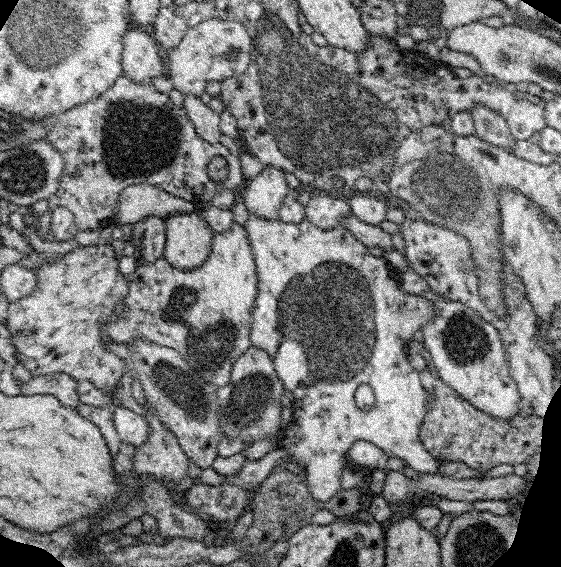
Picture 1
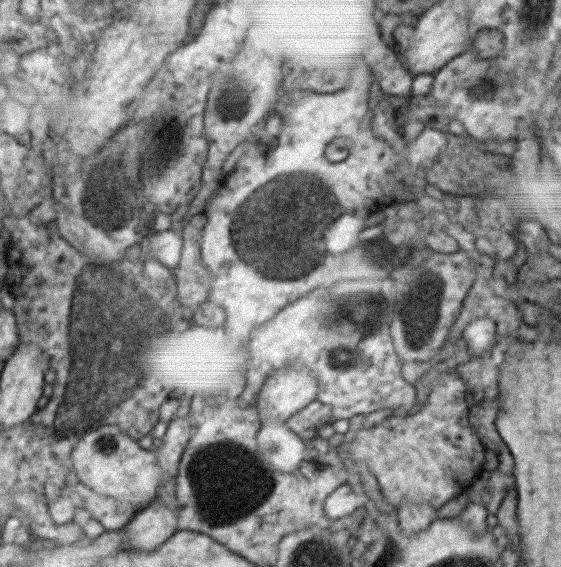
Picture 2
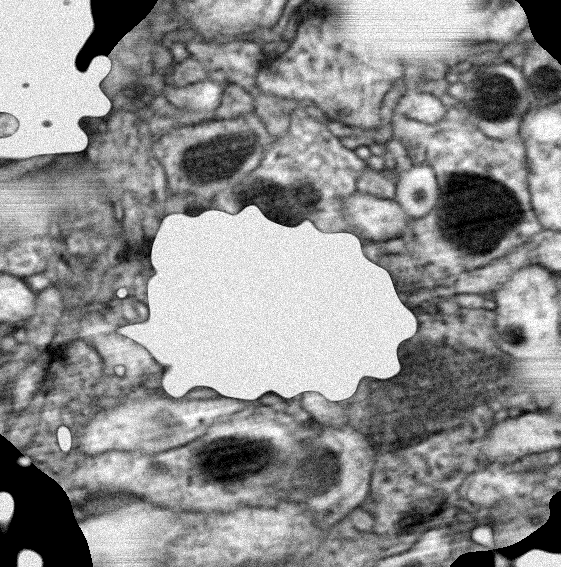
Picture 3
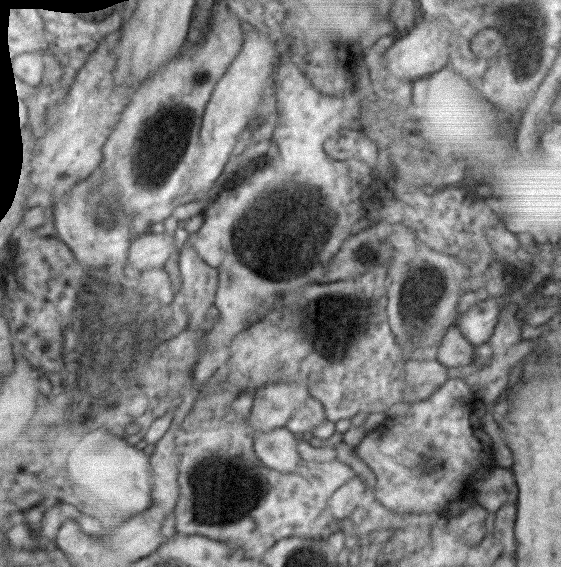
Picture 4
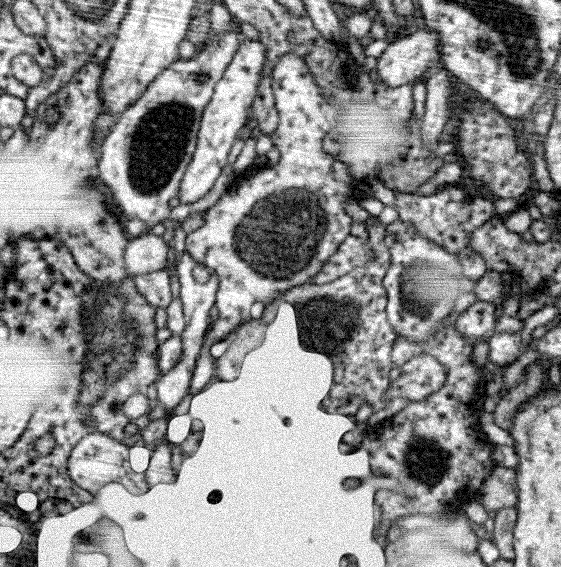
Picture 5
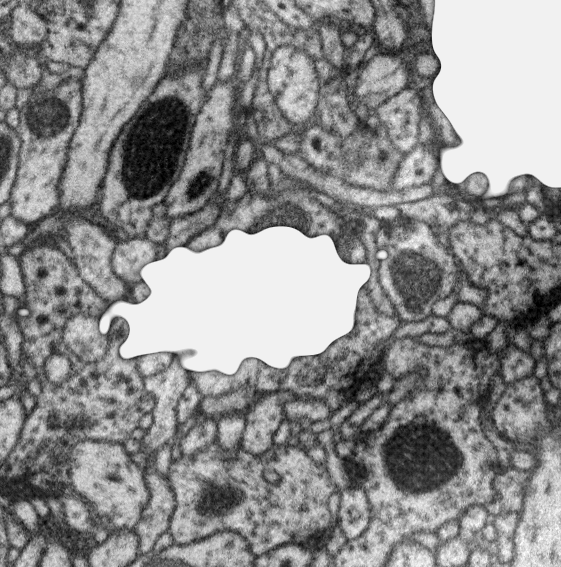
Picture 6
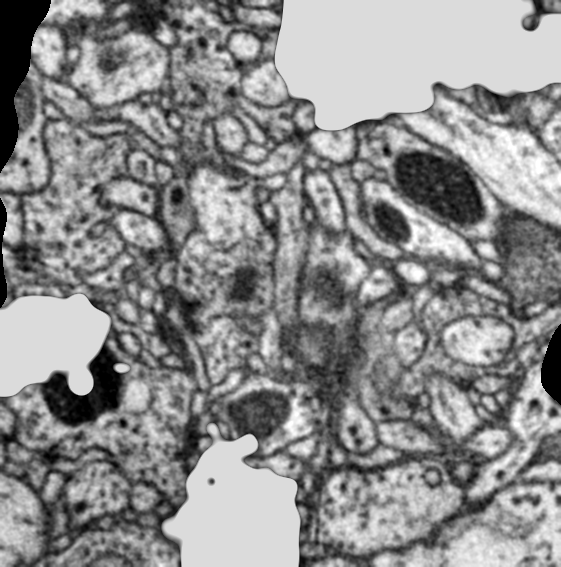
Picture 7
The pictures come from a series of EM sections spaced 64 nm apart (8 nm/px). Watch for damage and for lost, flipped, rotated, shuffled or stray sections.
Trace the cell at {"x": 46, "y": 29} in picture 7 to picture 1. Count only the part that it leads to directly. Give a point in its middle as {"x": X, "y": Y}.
{"x": 142, "y": 61}

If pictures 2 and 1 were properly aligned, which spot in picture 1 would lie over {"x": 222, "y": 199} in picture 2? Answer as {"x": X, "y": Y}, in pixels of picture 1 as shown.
{"x": 383, "y": 277}

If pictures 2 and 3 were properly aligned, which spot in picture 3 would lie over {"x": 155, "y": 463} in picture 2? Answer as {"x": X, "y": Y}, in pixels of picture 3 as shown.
{"x": 499, "y": 284}

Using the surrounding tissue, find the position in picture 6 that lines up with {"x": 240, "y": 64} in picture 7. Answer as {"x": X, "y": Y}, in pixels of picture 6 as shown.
{"x": 75, "y": 371}

